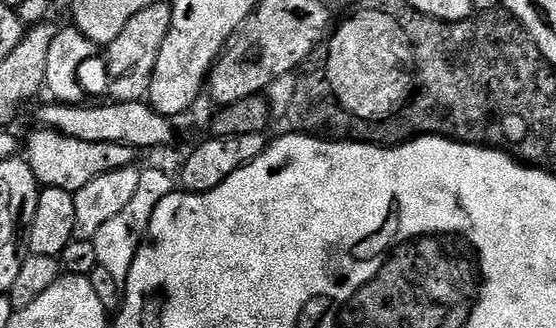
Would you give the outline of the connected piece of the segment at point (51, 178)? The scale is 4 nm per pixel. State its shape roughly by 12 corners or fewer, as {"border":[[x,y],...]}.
{"border":[[35,129],[24,142],[39,187],[77,192],[135,165],[124,144]]}

